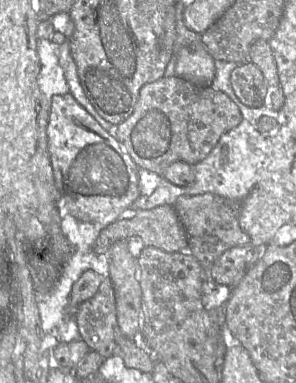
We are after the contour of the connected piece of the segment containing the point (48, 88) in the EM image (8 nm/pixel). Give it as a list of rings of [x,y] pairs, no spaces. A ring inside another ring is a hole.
[[[38,39],[37,52],[40,60],[40,72],[37,77],[37,85],[40,88],[40,90],[43,92],[43,94],[48,99],[50,99],[50,109],[51,109],[51,98],[54,95],[64,95],[69,93],[69,87],[65,78],[64,70],[59,64],[59,48],[60,46],[58,44],[56,44],[55,42],[49,39]]]

